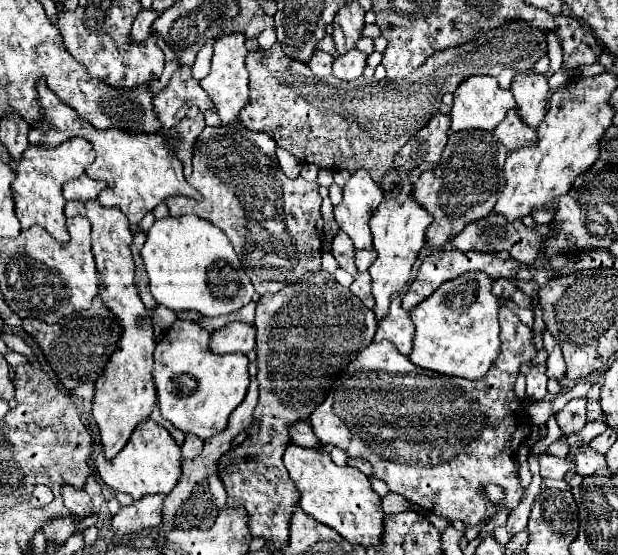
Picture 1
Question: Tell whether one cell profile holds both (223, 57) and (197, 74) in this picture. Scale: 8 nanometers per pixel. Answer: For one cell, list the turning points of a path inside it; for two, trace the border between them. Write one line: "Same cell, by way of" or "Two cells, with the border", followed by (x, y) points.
Two cells, with the border (200, 82), (211, 72), (214, 42), (218, 40), (218, 36)

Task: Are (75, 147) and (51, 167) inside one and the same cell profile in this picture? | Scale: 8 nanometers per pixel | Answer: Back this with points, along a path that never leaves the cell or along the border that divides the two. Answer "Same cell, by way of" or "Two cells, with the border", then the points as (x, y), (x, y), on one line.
Same cell, by way of (64, 159)

